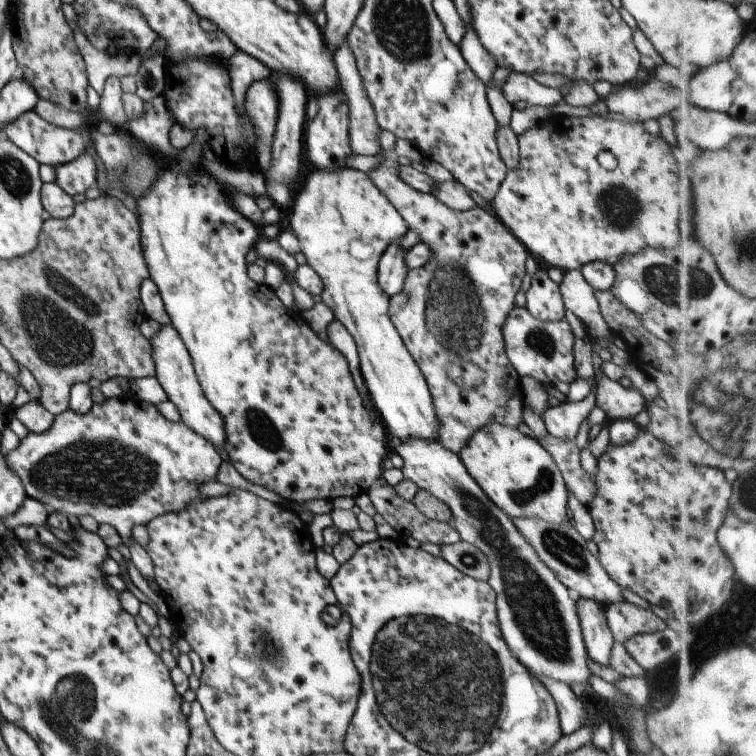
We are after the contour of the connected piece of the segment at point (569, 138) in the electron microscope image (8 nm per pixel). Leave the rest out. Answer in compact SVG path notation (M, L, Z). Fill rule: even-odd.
M609 114L608 116L588 118L566 118L560 115L551 115L537 126L532 126L532 128L517 135L519 164L516 170L507 171L496 196L490 202L490 208L497 214L498 220L504 223L513 235L516 235L516 238L527 248L530 255L534 254L538 260L542 260L542 262L564 272L569 270L580 271L585 264L594 262L594 260L601 260L613 266L624 257L639 253L648 247L671 249L678 246L678 242L682 242L682 236L688 236L688 242L690 242L690 236L692 236L690 228L692 228L692 214L694 214L694 190L692 190L694 183L691 181L691 175L689 174L686 179L683 178L681 164L673 155L671 145L660 135L652 136L652 134L648 134L642 123L628 122L628 120L619 121L610 118ZM604 150L608 150L616 158L618 165L614 170L607 170L598 161L598 154L604 152ZM682 228L688 228L688 234L682 234Z

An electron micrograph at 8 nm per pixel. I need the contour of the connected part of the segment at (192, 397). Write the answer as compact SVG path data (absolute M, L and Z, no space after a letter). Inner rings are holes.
M160 325L156 334L149 339L152 345L152 354L155 362L155 377L167 394L167 400L172 401L180 411L181 421L188 425L195 433L207 438L215 446L225 445L224 423L216 409L206 398L198 377L192 357L187 346L178 334L178 331L170 325Z

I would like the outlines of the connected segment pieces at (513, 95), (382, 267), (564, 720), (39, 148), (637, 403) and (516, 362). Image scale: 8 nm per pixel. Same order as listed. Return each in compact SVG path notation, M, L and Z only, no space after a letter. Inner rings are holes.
M510 73L501 89L513 107L518 102L532 107L551 107L563 99L558 89L543 86L524 73Z
M395 240L388 245L377 264L377 282L389 297L403 289L410 270L405 261L407 252L408 250L400 245L400 240Z
M542 675L537 677L544 688L549 690L556 703L563 734L572 734L572 732L584 726L586 720L585 707L583 706L584 697L576 696L564 682Z
M34 109L21 114L17 119L9 122L2 132L18 148L26 151L32 158L35 158L40 164L49 164L52 167L70 162L80 153L86 153L85 148L92 143L90 129L88 130L70 130L54 126L47 120L44 120Z
M592 352L592 365L596 376L595 406L602 409L608 418L608 422L617 420L633 420L642 410L646 409L647 401L635 388L626 388L618 381L605 377L600 370L602 359L596 352Z
M514 305L504 321L502 336L506 354L521 377L532 377L542 384L570 384L579 378L573 355L576 337L572 324L565 318L559 321L543 321L534 318L526 307Z

